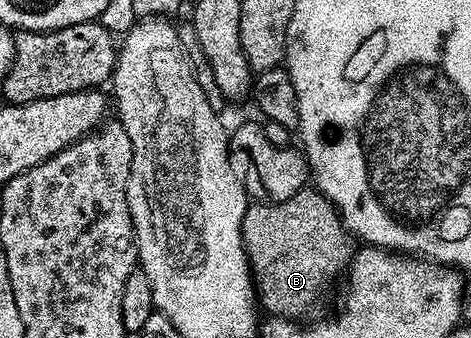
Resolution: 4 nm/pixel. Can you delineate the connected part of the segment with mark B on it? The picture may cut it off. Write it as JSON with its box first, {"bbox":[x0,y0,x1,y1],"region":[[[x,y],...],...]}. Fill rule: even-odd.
{"bbox":[242,189,356,321],"region":[[[317,189],[297,191],[288,197],[288,201],[261,202],[251,202],[247,206],[242,222],[242,244],[246,250],[246,260],[250,262],[250,277],[254,280],[256,299],[267,316],[298,321],[301,315],[308,314],[317,305],[326,286],[349,268],[350,260],[356,254],[356,243],[342,223],[338,210]]]}

